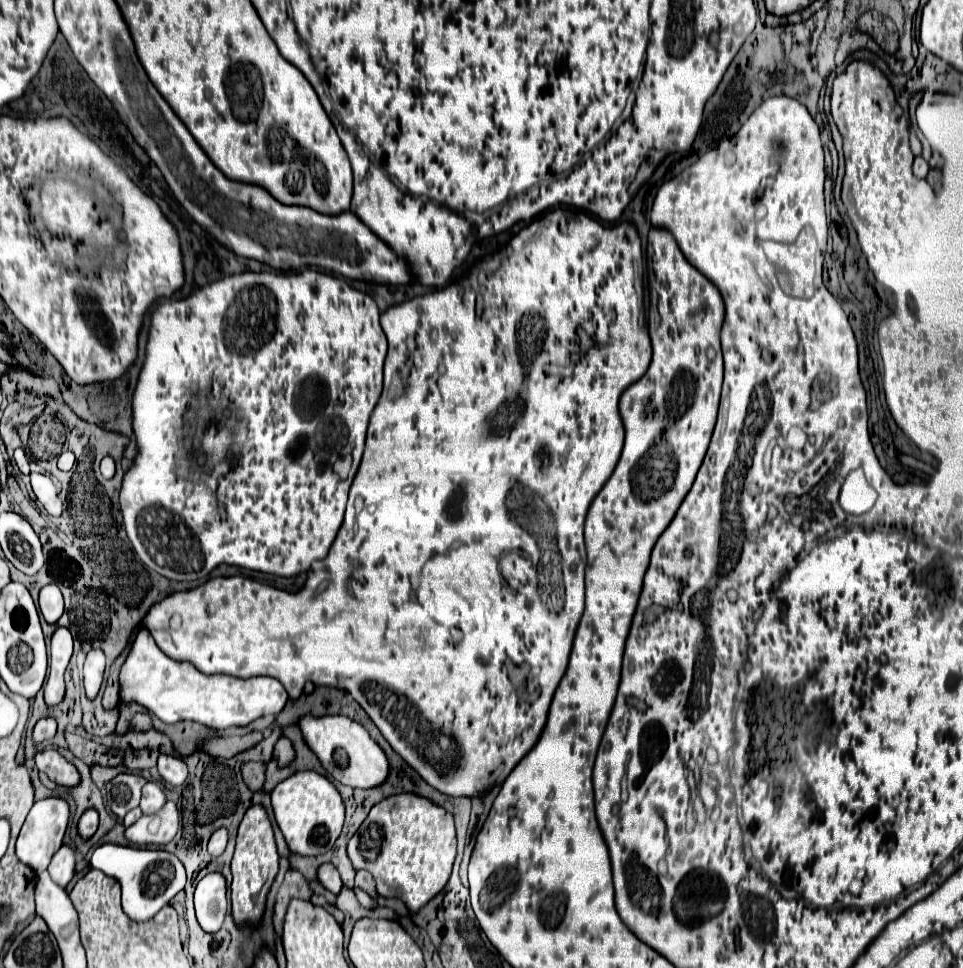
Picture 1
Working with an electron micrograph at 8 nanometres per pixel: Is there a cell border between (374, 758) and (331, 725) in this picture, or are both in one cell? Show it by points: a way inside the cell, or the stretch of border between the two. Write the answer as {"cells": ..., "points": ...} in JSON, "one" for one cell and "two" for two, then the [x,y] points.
{"cells":"one","points":[[355,745]]}

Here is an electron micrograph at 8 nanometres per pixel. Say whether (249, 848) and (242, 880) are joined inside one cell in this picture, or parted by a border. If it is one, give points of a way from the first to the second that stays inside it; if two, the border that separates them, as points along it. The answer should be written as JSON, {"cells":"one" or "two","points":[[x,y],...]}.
{"cells":"one","points":[[237,865]]}

